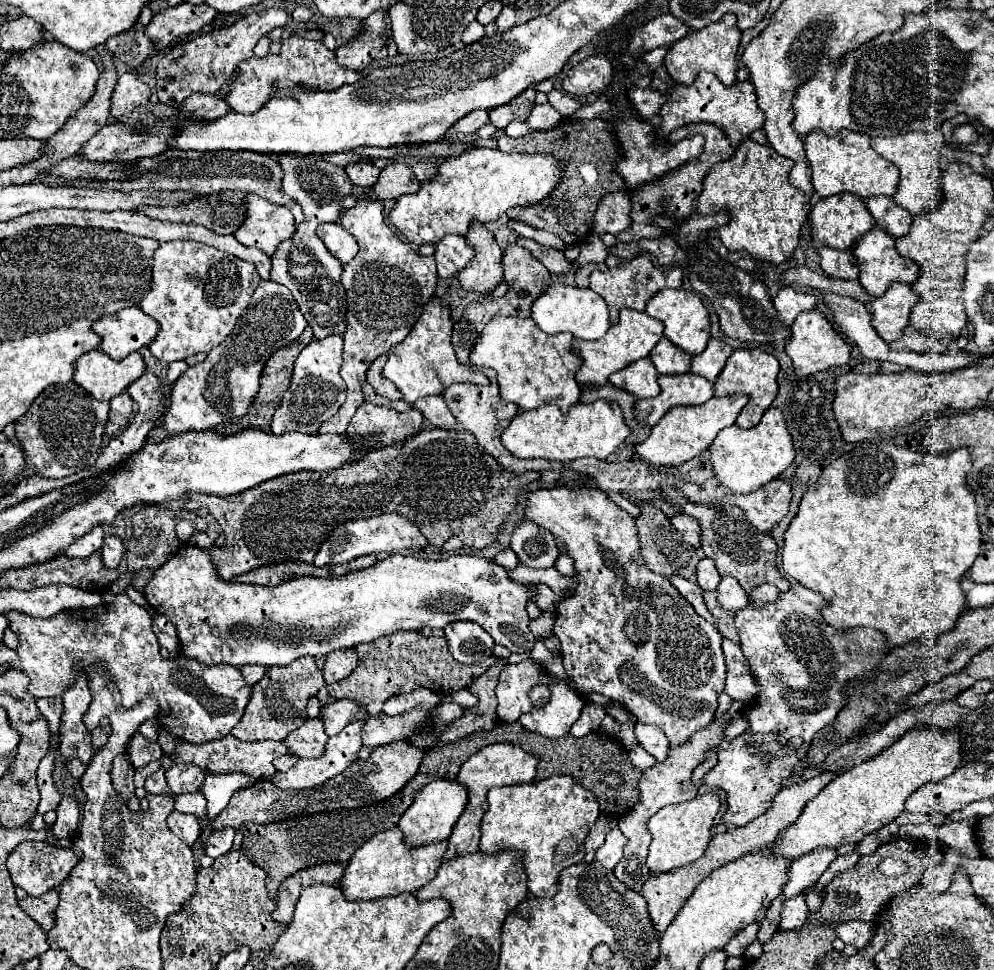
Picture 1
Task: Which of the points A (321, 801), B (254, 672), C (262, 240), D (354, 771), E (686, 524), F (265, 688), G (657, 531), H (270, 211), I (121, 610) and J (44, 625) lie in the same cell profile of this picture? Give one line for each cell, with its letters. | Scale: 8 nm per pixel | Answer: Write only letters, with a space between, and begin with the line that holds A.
A D
B
C H
E
F
G
I J

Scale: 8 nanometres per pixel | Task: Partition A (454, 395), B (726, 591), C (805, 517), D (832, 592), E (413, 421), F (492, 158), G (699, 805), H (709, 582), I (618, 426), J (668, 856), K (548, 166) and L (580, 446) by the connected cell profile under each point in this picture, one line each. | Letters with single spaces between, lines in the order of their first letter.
A
B
C D
E
F K
G J
H
I L

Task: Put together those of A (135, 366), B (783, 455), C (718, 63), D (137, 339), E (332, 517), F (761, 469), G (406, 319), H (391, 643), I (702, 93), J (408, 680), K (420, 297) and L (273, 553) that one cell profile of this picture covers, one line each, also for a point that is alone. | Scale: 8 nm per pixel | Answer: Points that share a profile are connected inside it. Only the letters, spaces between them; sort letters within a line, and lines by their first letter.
A
B F
C
D
E L
G K
H J
I

